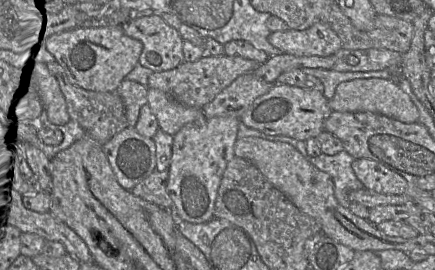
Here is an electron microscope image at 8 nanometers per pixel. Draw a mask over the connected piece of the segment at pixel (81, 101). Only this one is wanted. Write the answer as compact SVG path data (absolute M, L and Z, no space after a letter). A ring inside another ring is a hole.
M58 62L45 66L50 66L50 70L58 79L71 119L78 122L86 134L91 136L97 143L103 146L115 135L129 127L124 102L117 90L112 92L86 90L72 84L65 70Z

